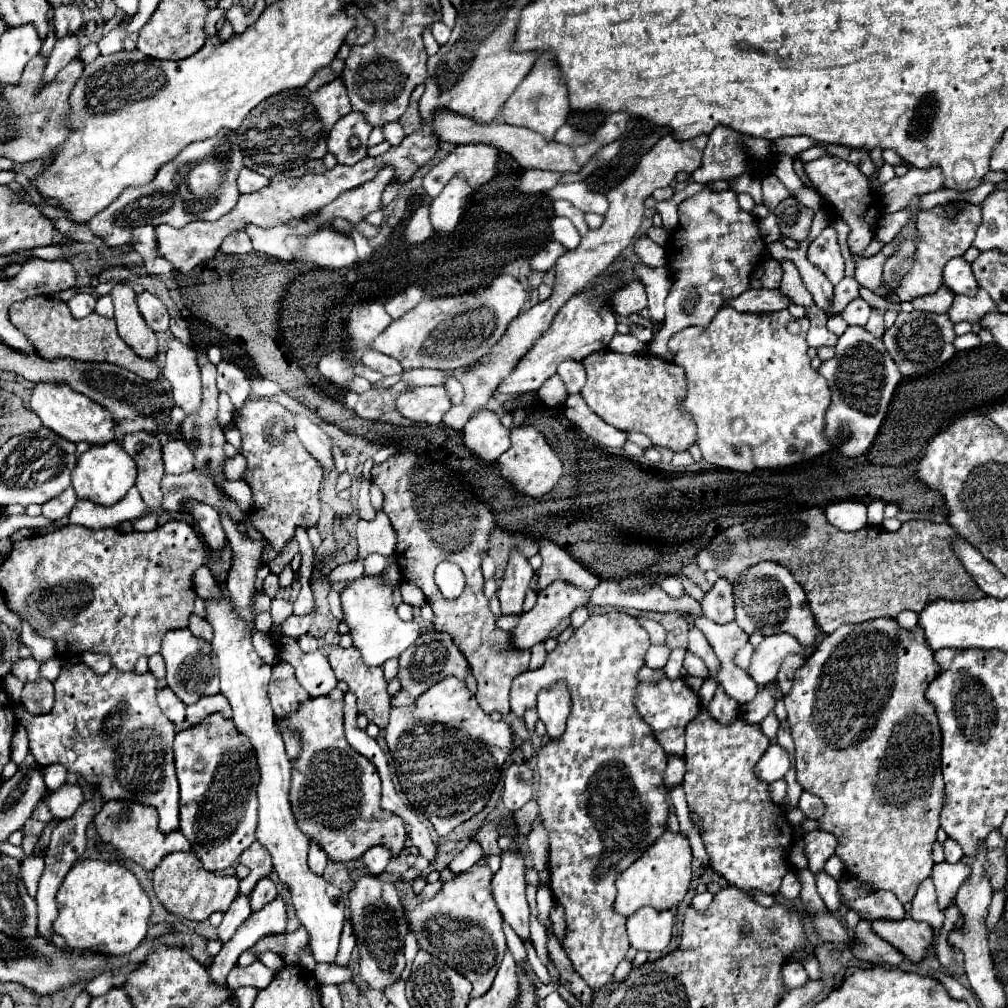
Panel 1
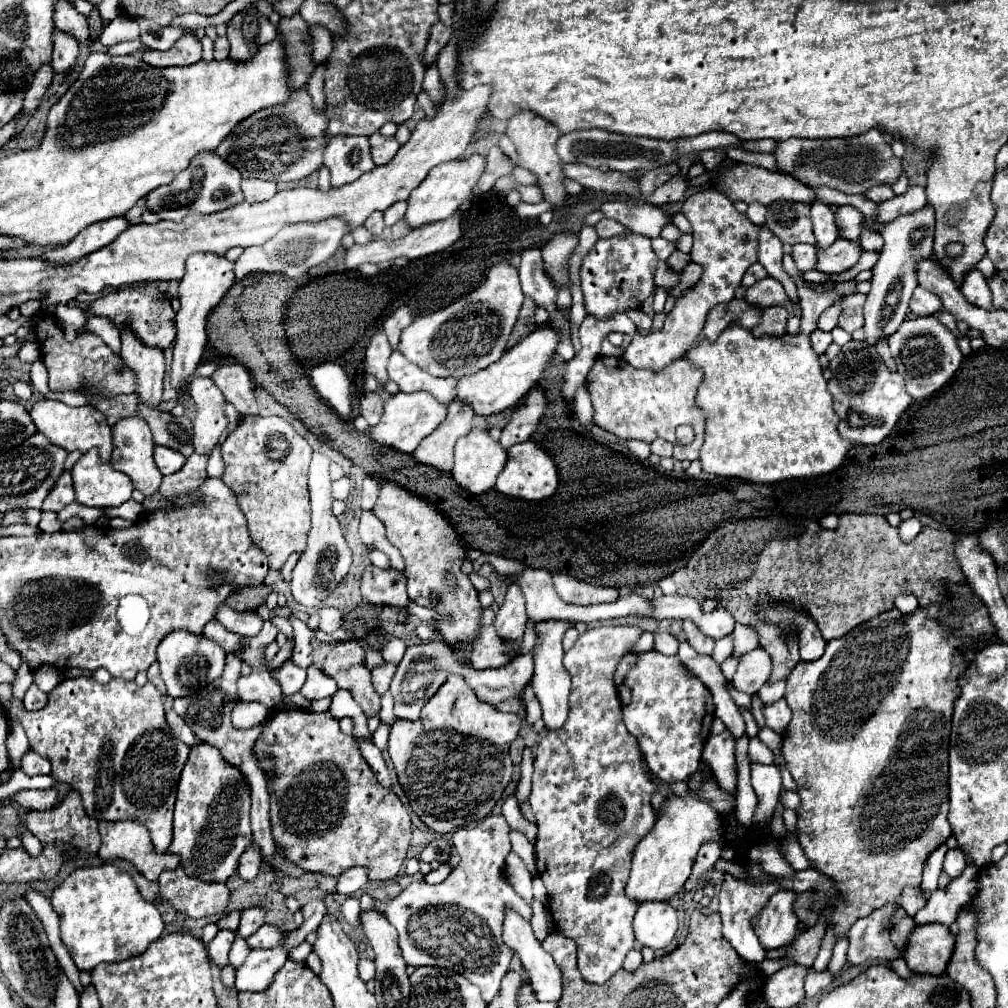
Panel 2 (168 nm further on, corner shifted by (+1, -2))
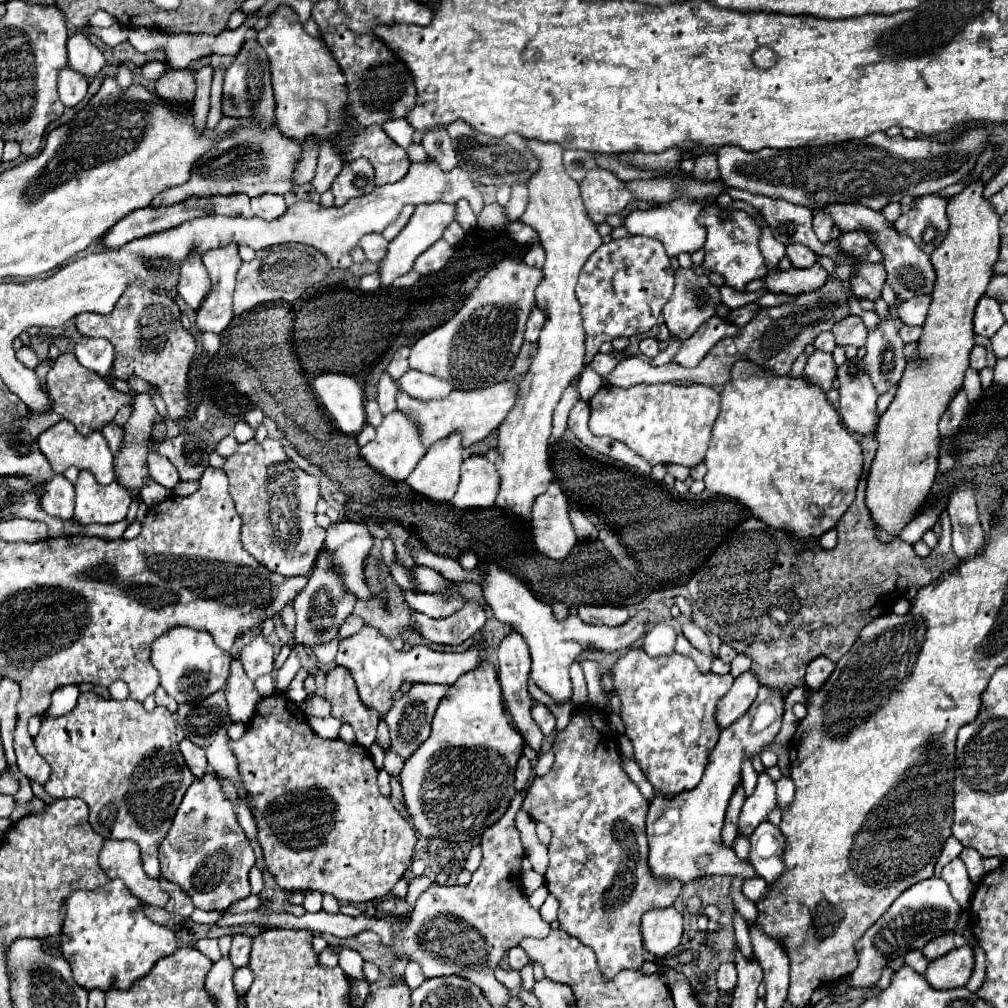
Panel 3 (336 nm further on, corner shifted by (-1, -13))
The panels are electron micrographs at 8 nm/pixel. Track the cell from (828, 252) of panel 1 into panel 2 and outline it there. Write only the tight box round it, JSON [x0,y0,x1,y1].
[812,201,838,247]

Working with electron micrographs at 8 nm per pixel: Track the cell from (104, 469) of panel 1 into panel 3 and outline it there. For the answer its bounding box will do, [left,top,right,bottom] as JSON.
[74,470,132,524]

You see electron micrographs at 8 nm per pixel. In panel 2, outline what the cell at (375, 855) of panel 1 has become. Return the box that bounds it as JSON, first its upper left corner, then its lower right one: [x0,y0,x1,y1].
[336,867,368,895]

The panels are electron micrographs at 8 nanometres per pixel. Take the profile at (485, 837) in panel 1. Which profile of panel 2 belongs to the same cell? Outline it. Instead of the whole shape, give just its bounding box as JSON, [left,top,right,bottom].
[376,815,532,1001]

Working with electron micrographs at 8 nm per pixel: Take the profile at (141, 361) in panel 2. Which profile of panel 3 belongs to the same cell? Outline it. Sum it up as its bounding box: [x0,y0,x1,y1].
[114,392,158,492]

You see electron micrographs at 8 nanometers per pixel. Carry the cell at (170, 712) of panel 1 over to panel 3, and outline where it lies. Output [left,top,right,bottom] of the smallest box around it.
[180,740,206,778]

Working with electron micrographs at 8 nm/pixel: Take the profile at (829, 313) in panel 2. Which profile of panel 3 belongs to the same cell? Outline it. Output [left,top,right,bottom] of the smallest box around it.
[814,332,836,352]

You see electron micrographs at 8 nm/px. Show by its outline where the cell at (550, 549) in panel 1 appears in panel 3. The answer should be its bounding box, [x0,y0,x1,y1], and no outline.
[576,604,630,626]

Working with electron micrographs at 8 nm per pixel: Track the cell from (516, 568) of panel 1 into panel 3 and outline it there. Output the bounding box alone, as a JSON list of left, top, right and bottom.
[498,630,544,750]

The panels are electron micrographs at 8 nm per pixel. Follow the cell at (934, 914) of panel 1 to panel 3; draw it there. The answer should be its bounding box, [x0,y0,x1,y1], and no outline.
[934,836,964,878]

